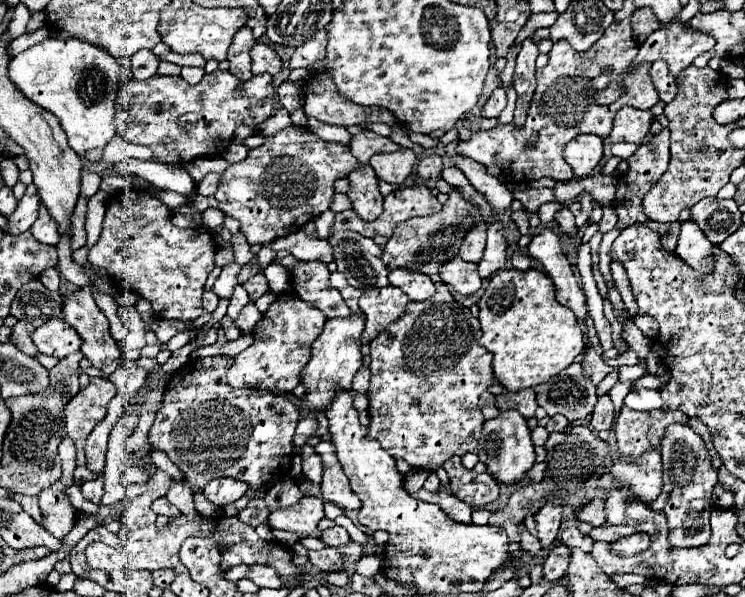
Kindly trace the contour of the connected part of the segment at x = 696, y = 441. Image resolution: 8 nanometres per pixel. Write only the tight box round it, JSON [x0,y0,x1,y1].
[661,424,717,548]

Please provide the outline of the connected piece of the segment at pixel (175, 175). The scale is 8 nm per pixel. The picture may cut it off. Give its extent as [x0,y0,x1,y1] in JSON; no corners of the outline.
[115,160,195,196]

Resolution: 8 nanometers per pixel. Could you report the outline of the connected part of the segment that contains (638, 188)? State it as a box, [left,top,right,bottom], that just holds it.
[613,128,669,228]

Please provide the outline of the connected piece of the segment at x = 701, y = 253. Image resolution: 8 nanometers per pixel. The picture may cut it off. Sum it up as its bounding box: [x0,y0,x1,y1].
[677,220,713,272]

